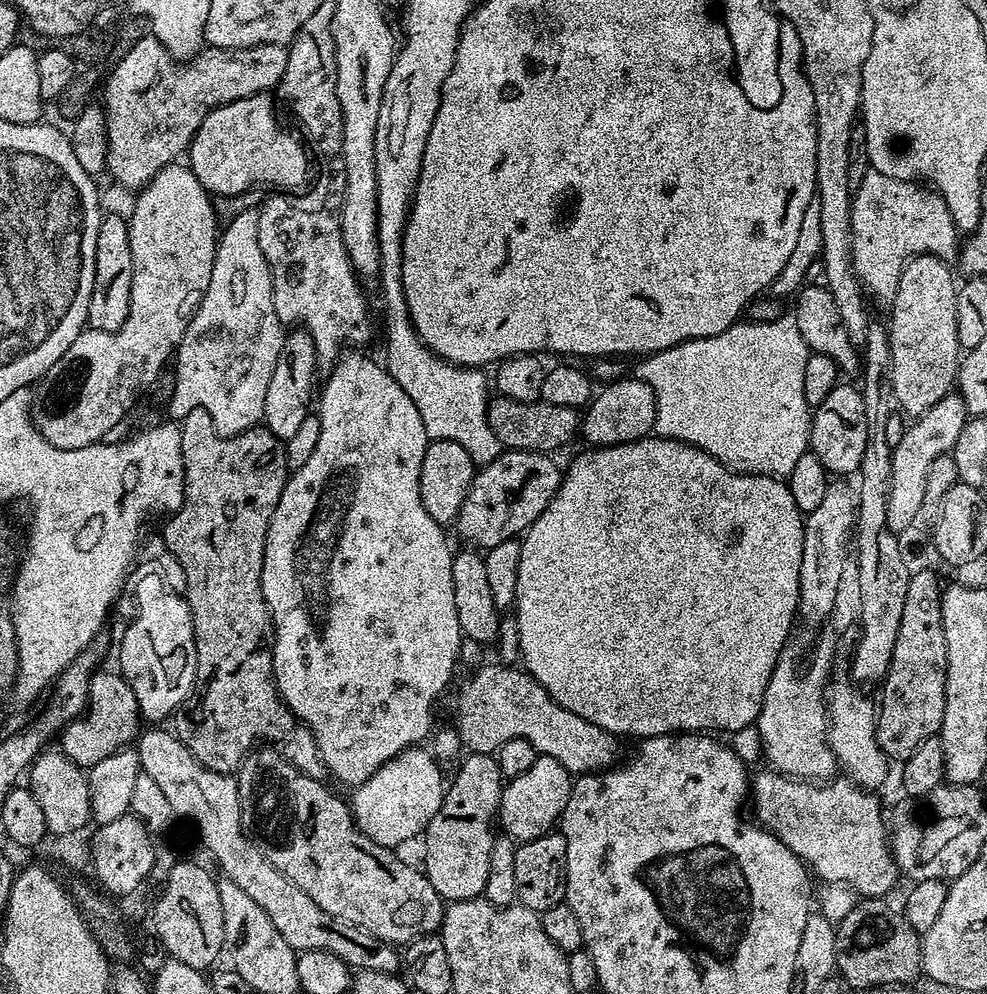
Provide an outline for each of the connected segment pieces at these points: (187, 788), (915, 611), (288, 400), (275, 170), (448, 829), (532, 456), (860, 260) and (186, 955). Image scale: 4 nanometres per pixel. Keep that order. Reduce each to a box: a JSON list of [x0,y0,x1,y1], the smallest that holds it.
[[134,726,402,974],[876,572,946,762],[262,330,318,442],[186,94,309,197],[422,752,502,902],[454,448,562,550],[852,170,961,301],[152,858,225,969]]

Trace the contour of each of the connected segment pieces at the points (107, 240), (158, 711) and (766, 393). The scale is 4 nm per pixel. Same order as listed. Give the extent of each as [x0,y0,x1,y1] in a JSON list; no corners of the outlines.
[[88,215,134,332],[118,576,196,722],[638,318,812,478]]

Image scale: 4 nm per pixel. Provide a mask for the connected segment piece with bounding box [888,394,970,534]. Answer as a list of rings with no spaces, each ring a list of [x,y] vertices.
[[[949,394],[905,427],[902,440],[892,449],[892,485],[888,495],[888,525],[892,532],[899,534],[904,527],[917,523],[926,490],[926,470],[930,470],[934,458],[951,453],[969,419],[964,399],[959,394]]]

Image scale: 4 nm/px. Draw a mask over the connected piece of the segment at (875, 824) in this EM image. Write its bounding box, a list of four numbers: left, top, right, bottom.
[750,770,898,898]

